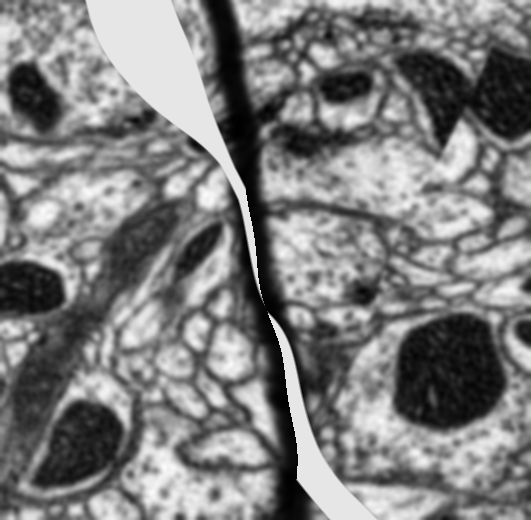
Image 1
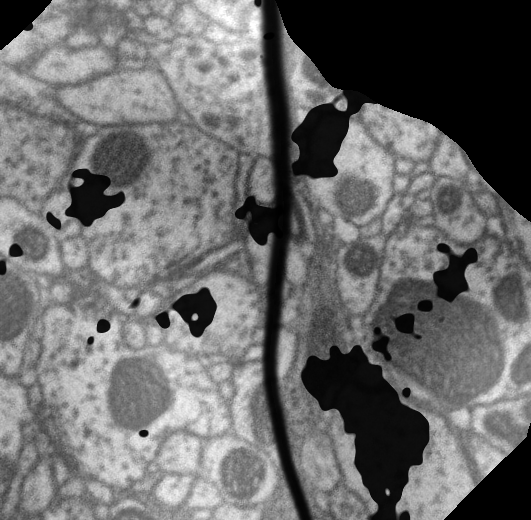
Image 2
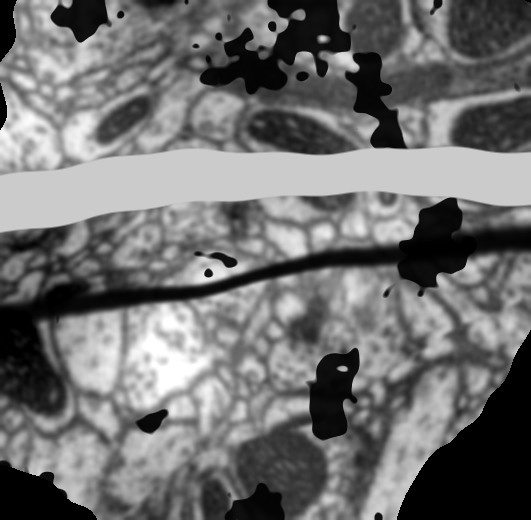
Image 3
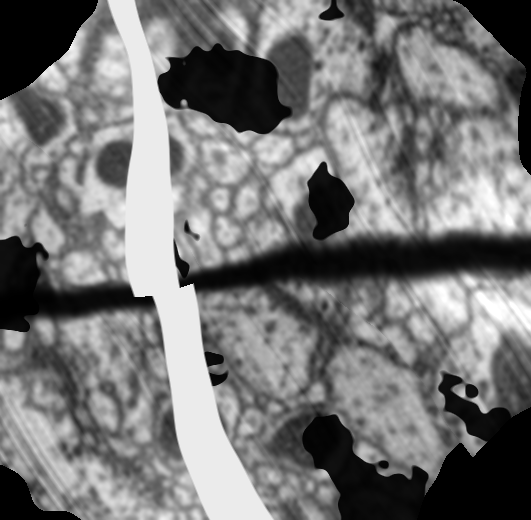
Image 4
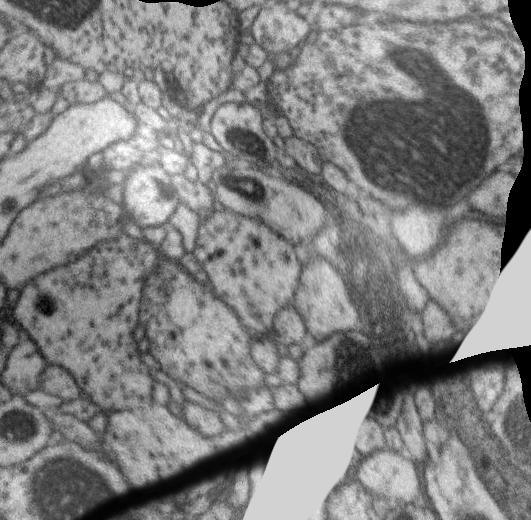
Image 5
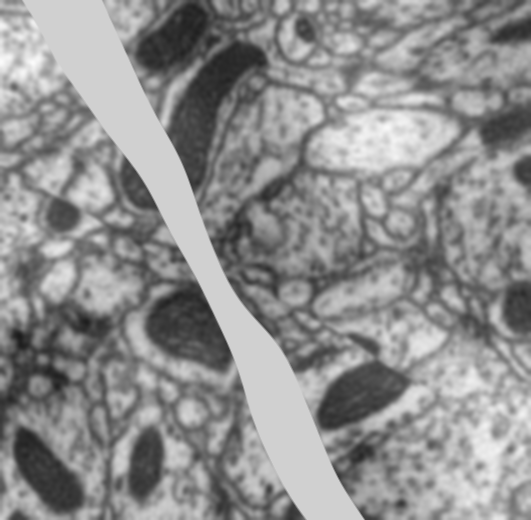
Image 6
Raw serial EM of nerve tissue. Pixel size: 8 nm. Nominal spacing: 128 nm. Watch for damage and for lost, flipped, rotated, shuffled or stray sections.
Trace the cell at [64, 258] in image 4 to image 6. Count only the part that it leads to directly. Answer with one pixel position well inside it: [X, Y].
[90, 194]

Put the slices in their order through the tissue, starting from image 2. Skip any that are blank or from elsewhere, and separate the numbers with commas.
2, 5, 3, 1, 4, 6

